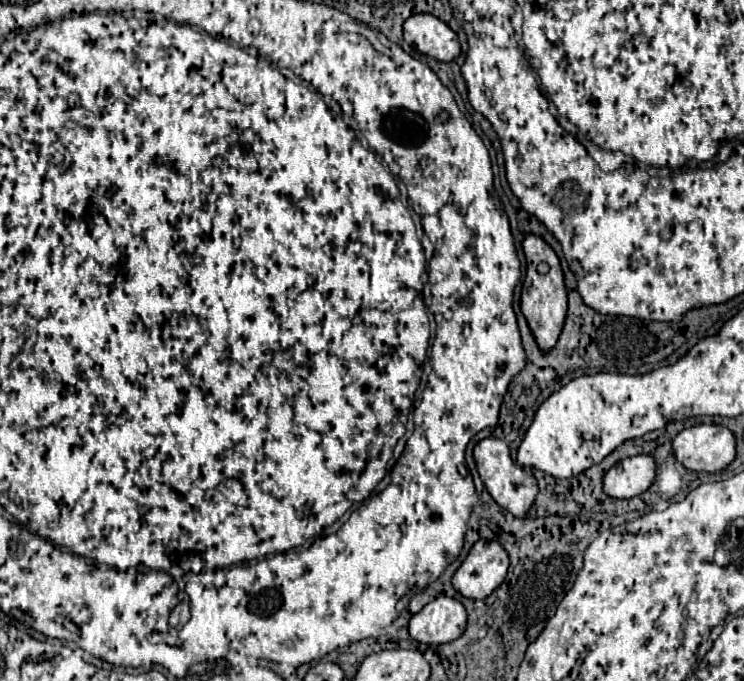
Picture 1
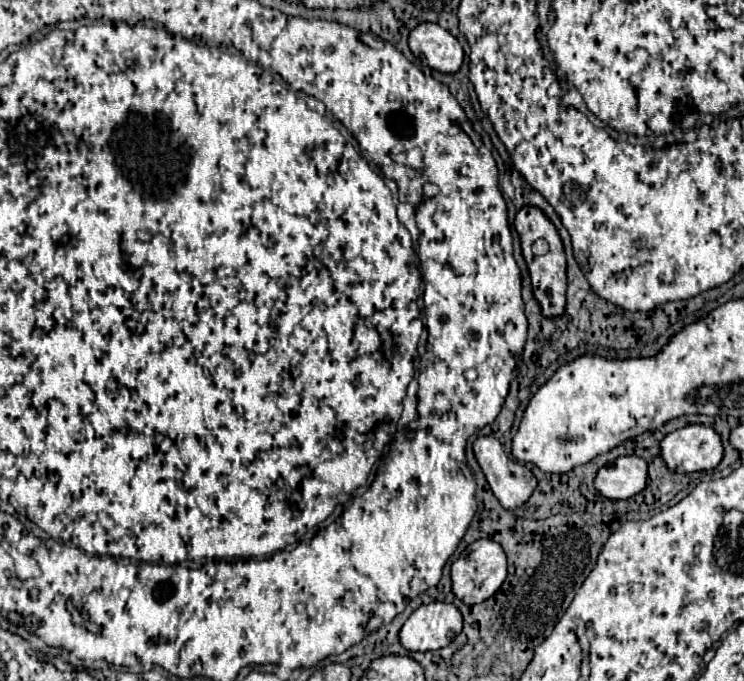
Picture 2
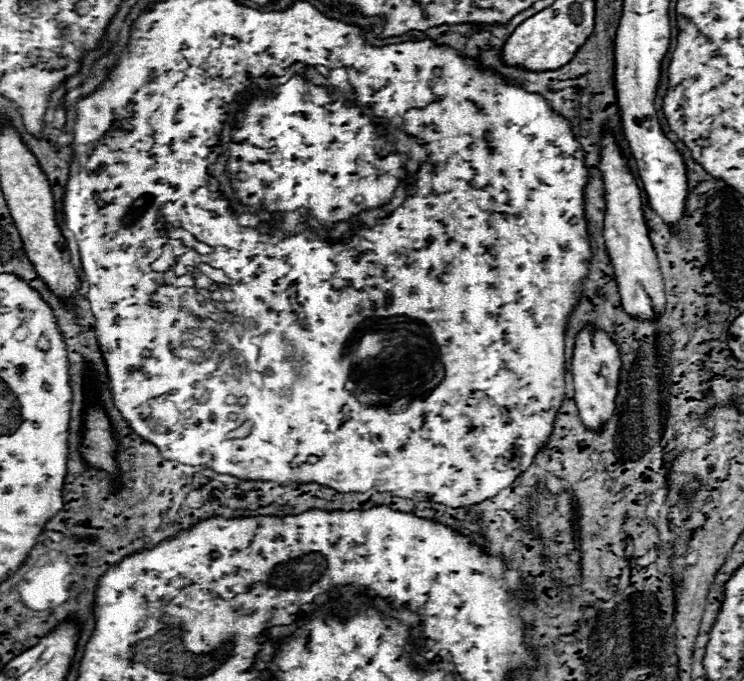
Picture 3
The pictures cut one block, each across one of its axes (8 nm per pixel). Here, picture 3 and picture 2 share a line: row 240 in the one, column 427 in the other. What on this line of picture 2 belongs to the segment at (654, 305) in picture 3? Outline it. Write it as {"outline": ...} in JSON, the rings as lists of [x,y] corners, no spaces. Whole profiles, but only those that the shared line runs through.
{"outline":[[[432,602],[414,610],[400,628],[400,644],[408,652],[428,652],[448,646],[462,632],[462,614],[454,604]]]}

